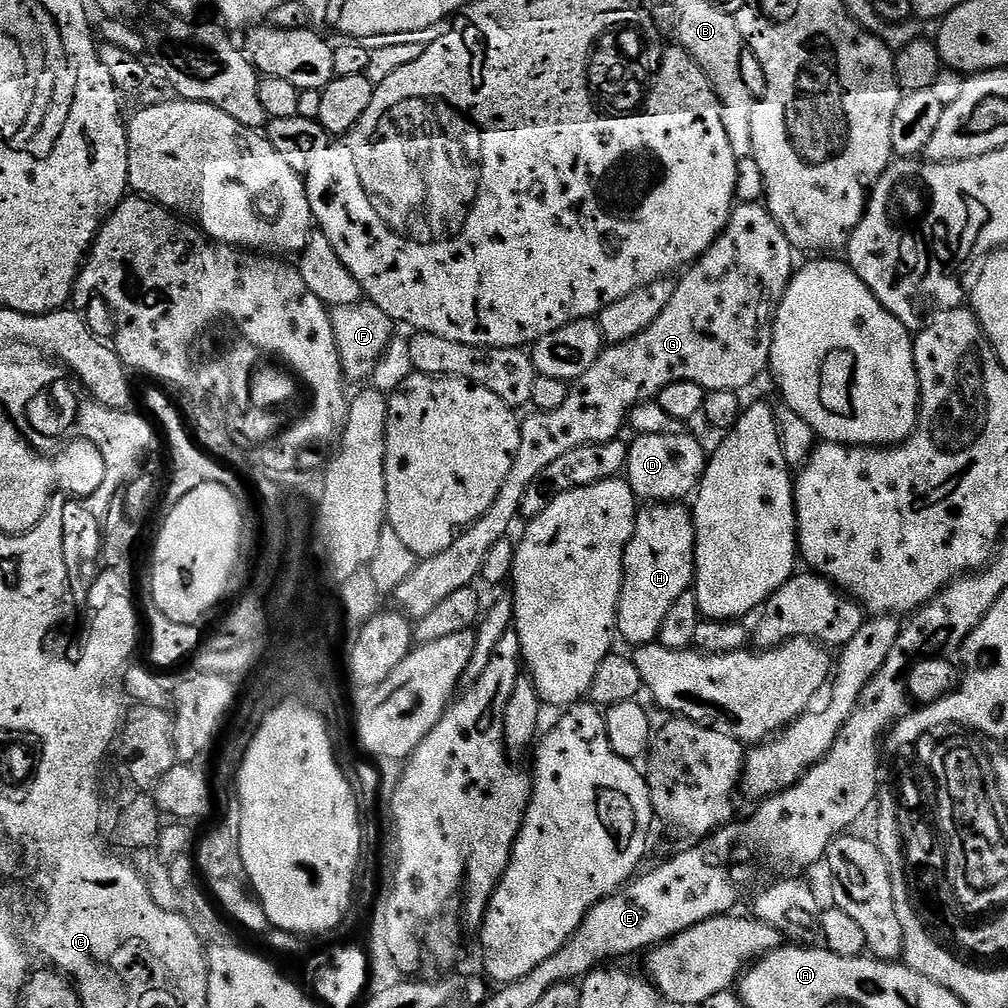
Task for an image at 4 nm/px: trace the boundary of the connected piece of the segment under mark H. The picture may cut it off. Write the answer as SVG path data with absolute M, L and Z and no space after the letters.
M652 502L637 511L634 534L624 555L624 585L616 615L619 639L624 639L631 646L657 643L670 606L674 606L674 602L678 602L678 598L682 598L682 594L693 587L696 574L696 527L692 524L691 511L684 506L680 502Z

